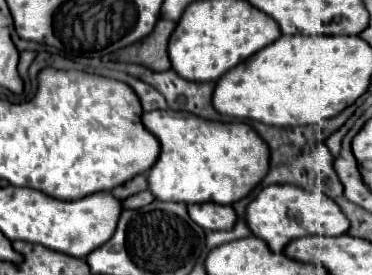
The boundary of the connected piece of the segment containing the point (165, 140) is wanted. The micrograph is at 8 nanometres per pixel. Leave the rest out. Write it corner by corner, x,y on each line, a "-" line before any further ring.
172,109
144,113
142,123
160,141
160,155
156,163
146,171
148,191
158,201
178,201
186,205
210,201
218,205
230,205
246,197
268,171
268,147
246,123
214,123
192,113

